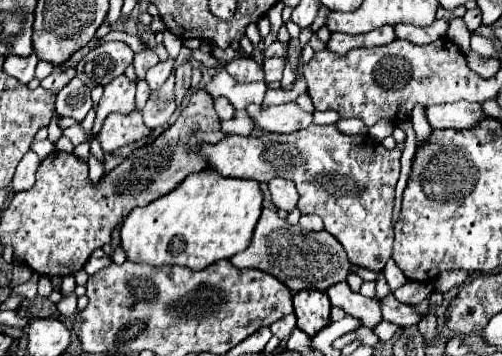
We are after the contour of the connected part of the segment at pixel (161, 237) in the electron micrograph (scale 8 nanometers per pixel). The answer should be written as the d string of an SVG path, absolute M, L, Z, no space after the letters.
M213 169L187 175L171 193L151 201L145 207L135 207L127 215L127 219L121 225L121 243L127 253L127 261L147 263L155 267L181 265L181 267L199 271L219 259L231 259L233 255L237 255L249 245L255 223L261 215L261 205L263 205L263 193L257 181L221 177Z

